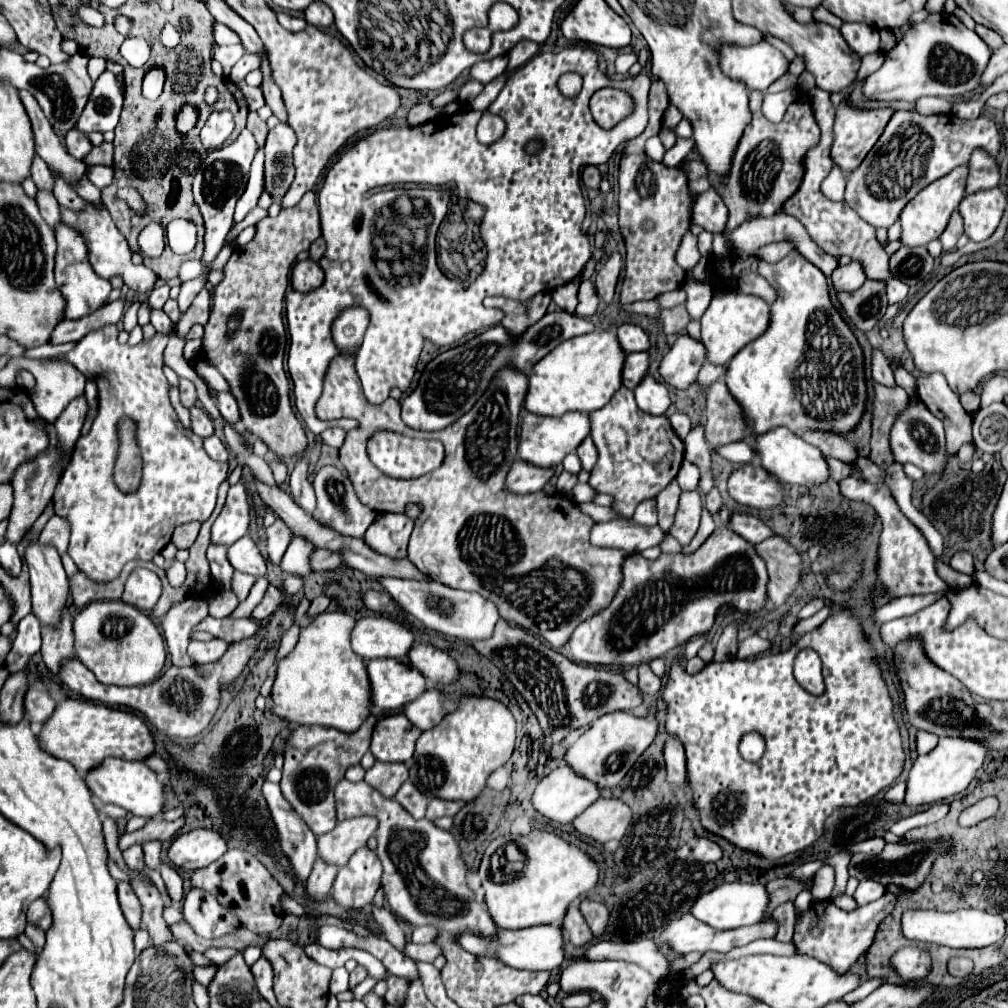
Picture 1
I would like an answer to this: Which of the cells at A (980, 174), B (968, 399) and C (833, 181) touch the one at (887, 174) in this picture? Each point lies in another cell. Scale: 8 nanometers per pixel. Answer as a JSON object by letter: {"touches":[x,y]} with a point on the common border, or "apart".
{"A":{"touches":[980,150]},"B":"apart","C":{"touches":[845,187]}}

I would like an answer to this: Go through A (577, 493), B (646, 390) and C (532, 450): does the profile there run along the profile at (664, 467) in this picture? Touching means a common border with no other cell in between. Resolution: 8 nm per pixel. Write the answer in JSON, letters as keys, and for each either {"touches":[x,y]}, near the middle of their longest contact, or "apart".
{"A":{"touches":[592,487]},"B":{"touches":[643,409]},"C":{"touches":[589,425]}}

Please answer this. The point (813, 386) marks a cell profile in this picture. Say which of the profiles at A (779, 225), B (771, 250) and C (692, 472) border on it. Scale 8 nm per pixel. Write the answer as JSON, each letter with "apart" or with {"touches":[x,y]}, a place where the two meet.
{"A":{"touches":[811,263]},"B":{"touches":[785,255]},"C":"apart"}

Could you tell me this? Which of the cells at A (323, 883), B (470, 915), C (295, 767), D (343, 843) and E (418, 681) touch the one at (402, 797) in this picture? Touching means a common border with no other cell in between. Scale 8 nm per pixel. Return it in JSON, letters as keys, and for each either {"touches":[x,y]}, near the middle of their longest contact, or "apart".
{"A":"apart","B":{"touches":[406,810]},"C":"apart","D":"apart","E":"apart"}

